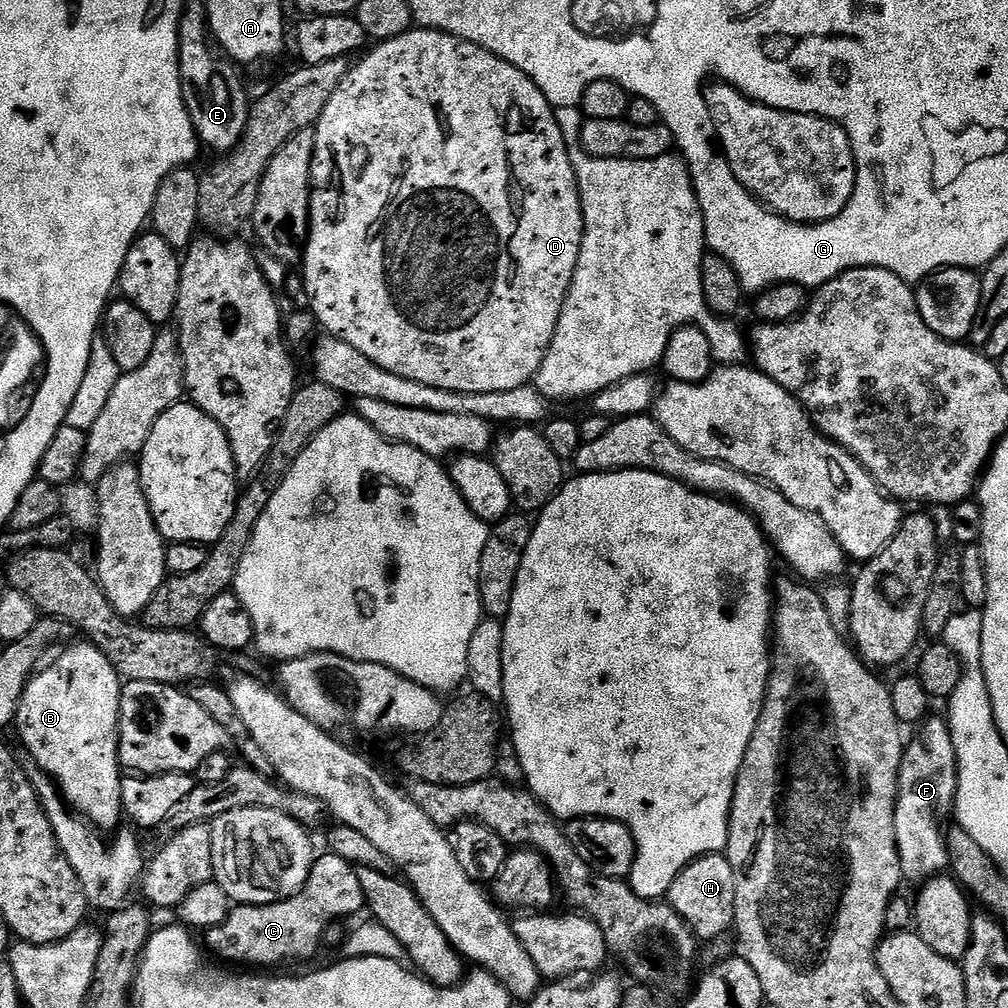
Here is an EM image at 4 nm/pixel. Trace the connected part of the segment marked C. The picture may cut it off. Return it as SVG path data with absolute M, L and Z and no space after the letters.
M331 850L325 851L325 856L317 855L312 861L312 869L297 896L286 898L273 904L242 904L233 907L228 913L226 922L207 929L209 953L229 960L229 965L253 964L256 970L280 970L283 964L296 964L299 960L308 960L320 948L320 940L325 939L326 933L339 916L352 916L359 908L365 907L362 894L362 882L358 882L358 874L353 865L338 858Z

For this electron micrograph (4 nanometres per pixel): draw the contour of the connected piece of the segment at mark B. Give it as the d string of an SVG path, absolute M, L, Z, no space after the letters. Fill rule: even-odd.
M73 642L59 653L52 665L41 667L29 680L16 711L15 727L20 727L20 740L32 755L35 767L52 777L61 796L73 813L79 814L97 829L121 827L122 769L120 766L120 676L110 666L106 654L91 642Z

